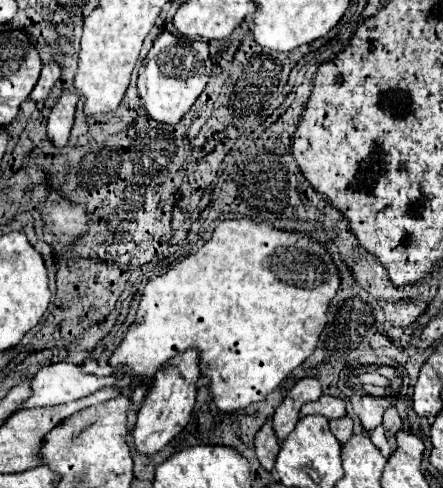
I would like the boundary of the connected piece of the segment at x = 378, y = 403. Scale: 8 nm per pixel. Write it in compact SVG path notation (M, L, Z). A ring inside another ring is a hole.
M352 392L350 402L354 408L354 414L360 418L360 424L366 432L380 426L384 410L394 406L392 396L364 396L364 394L356 394L356 392Z

